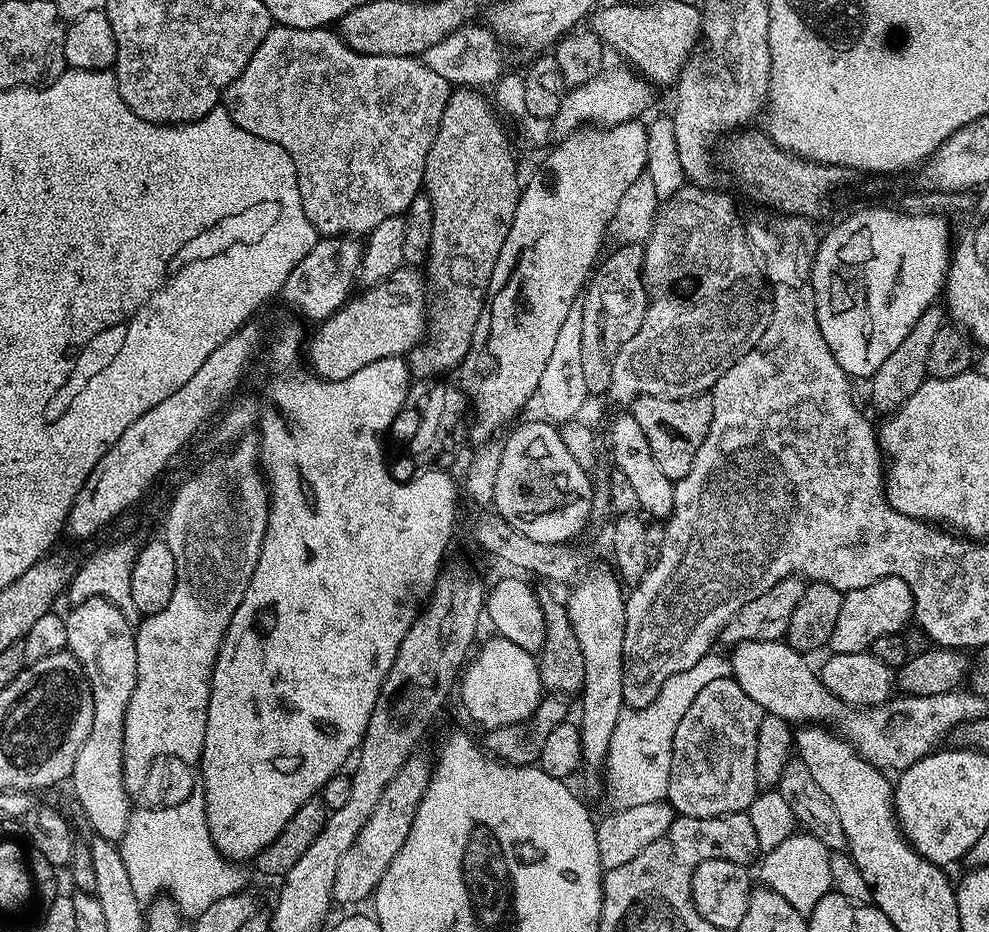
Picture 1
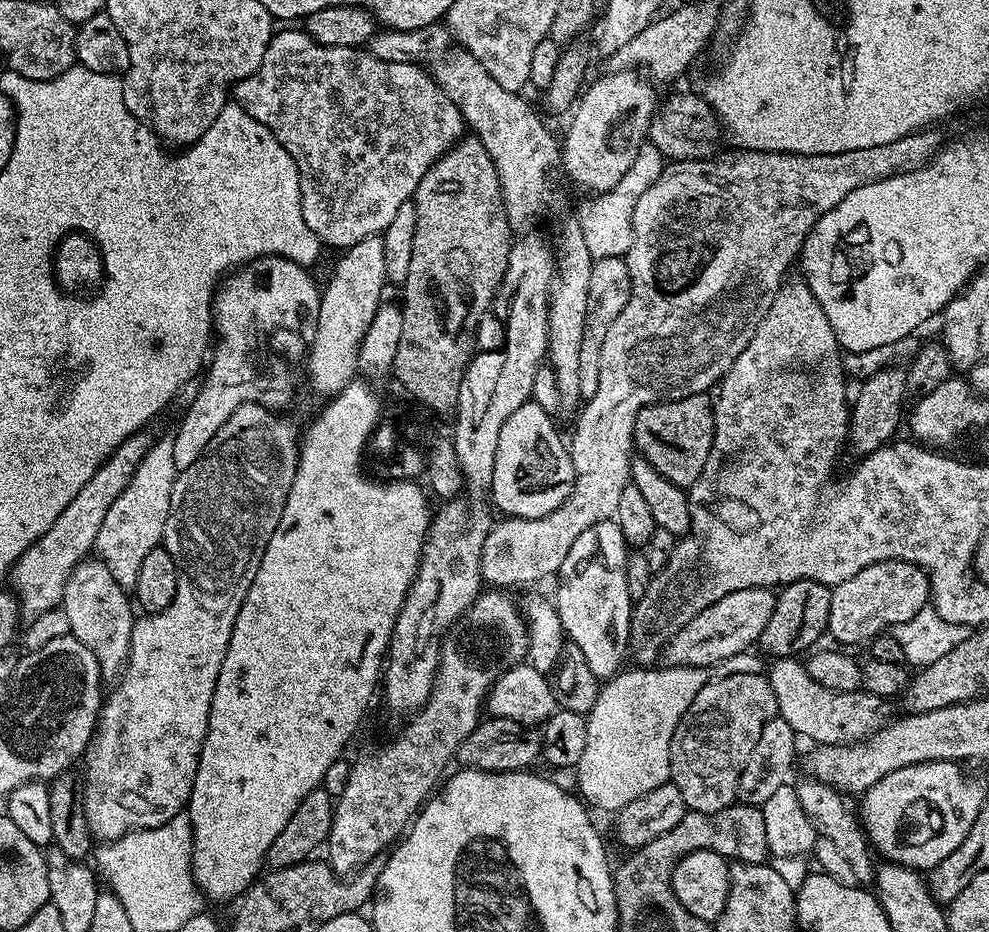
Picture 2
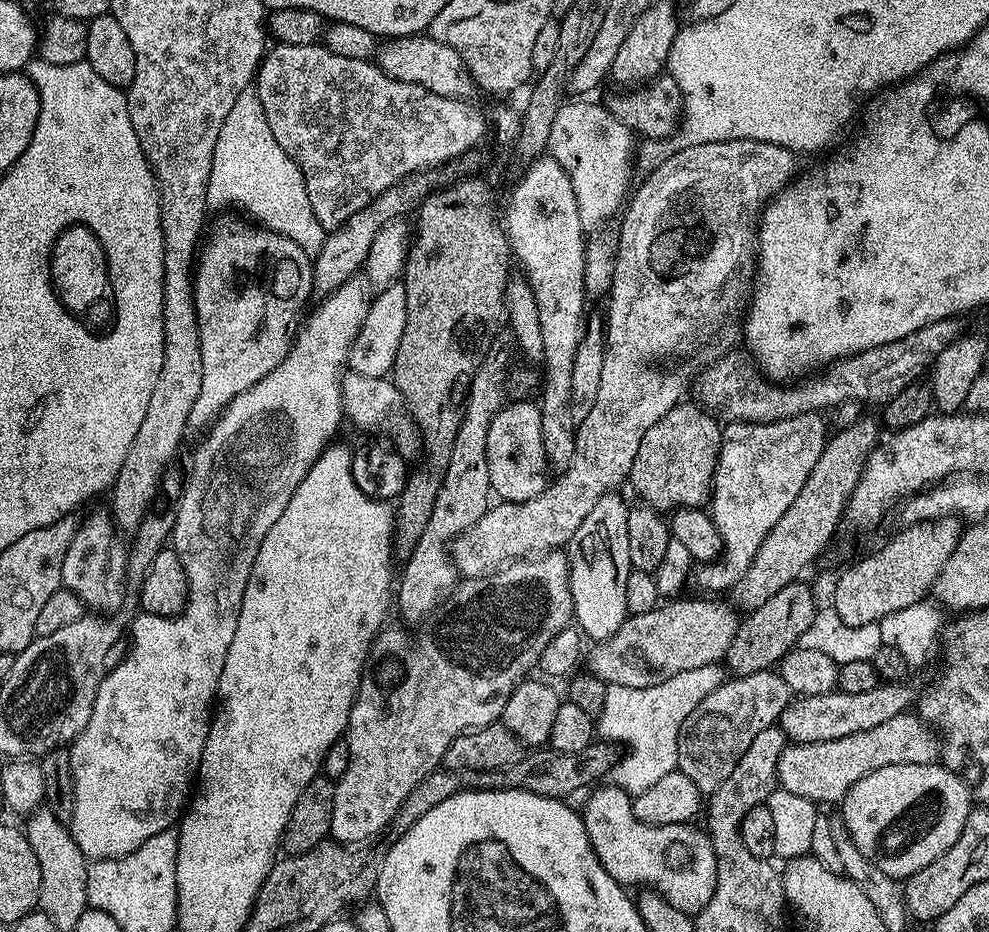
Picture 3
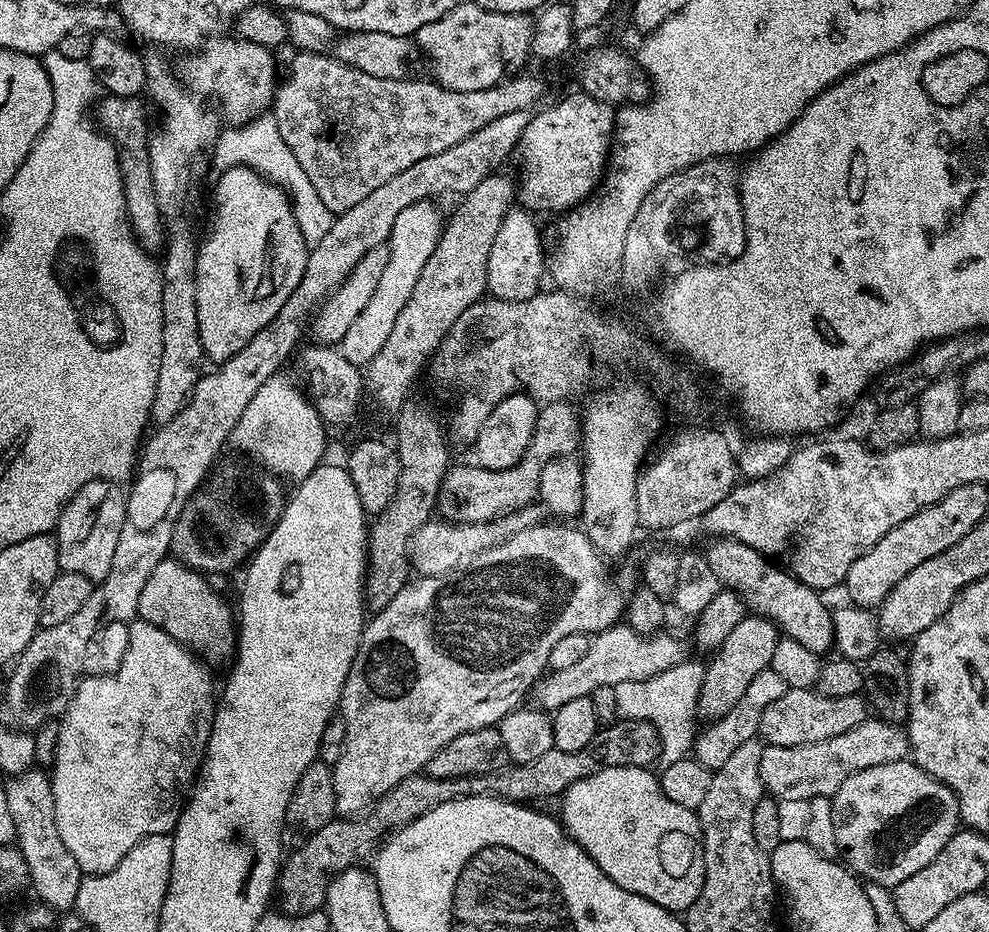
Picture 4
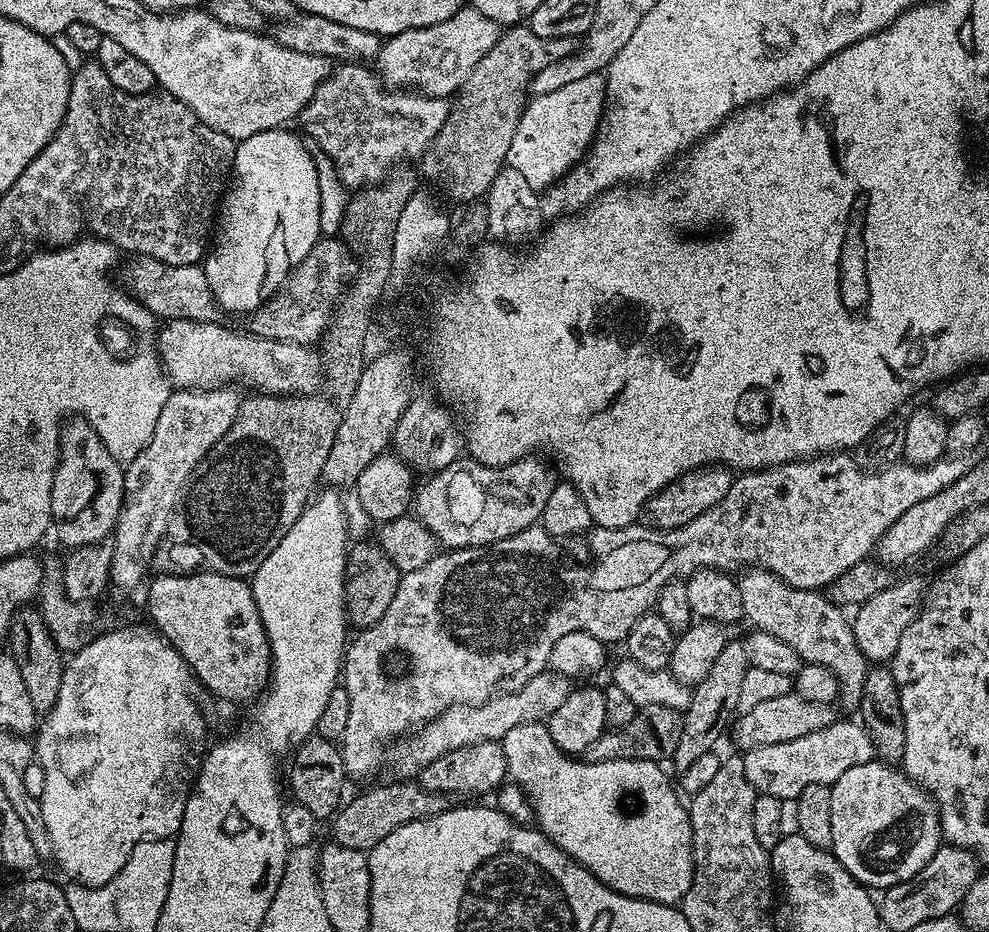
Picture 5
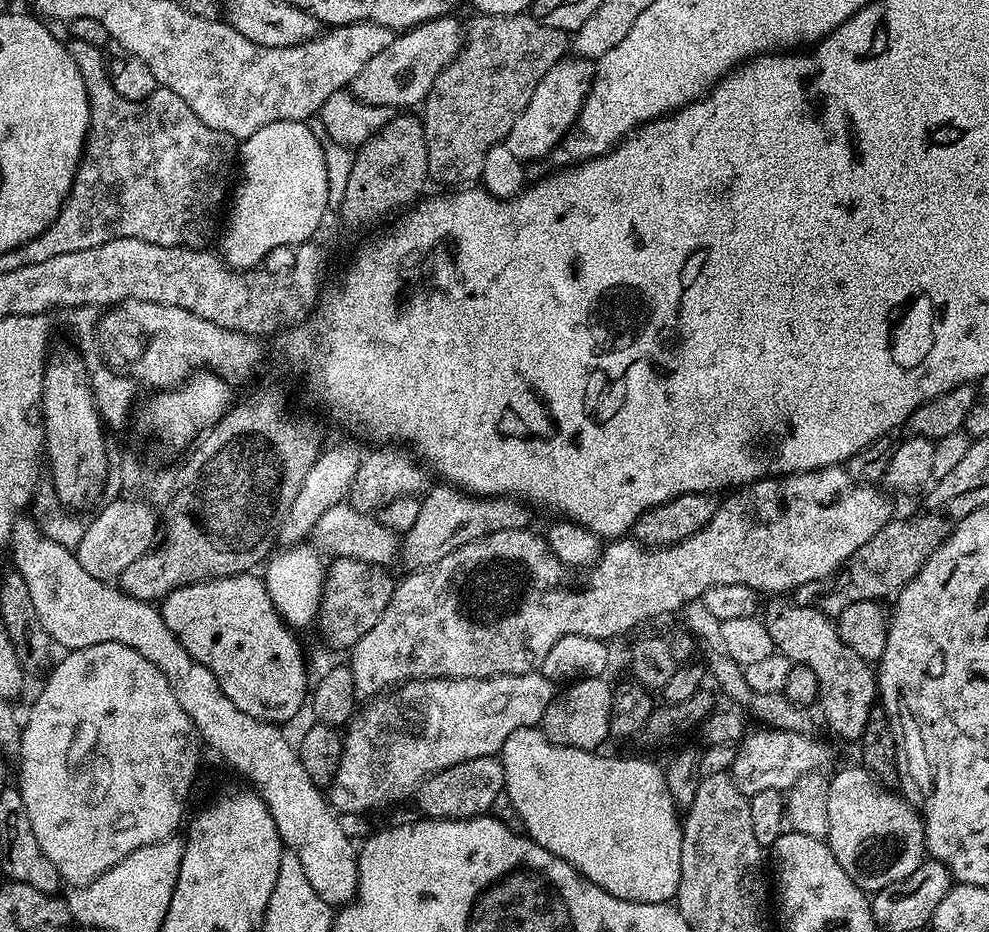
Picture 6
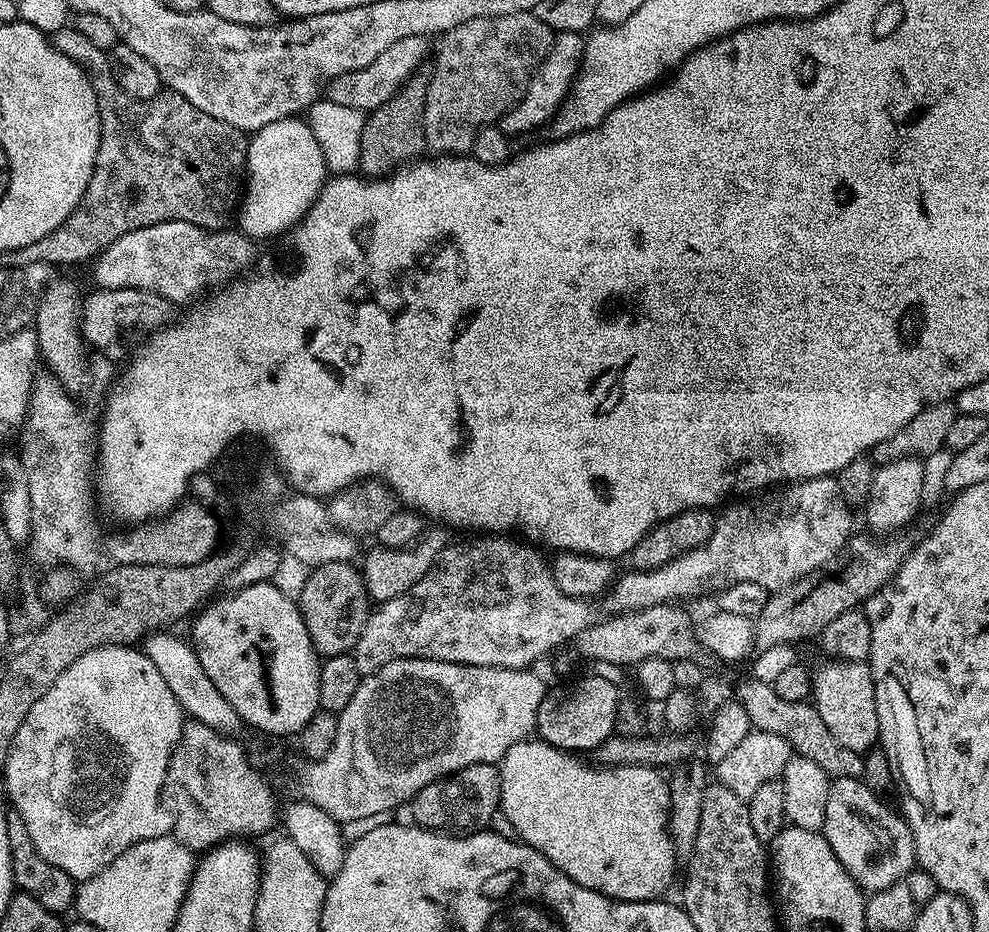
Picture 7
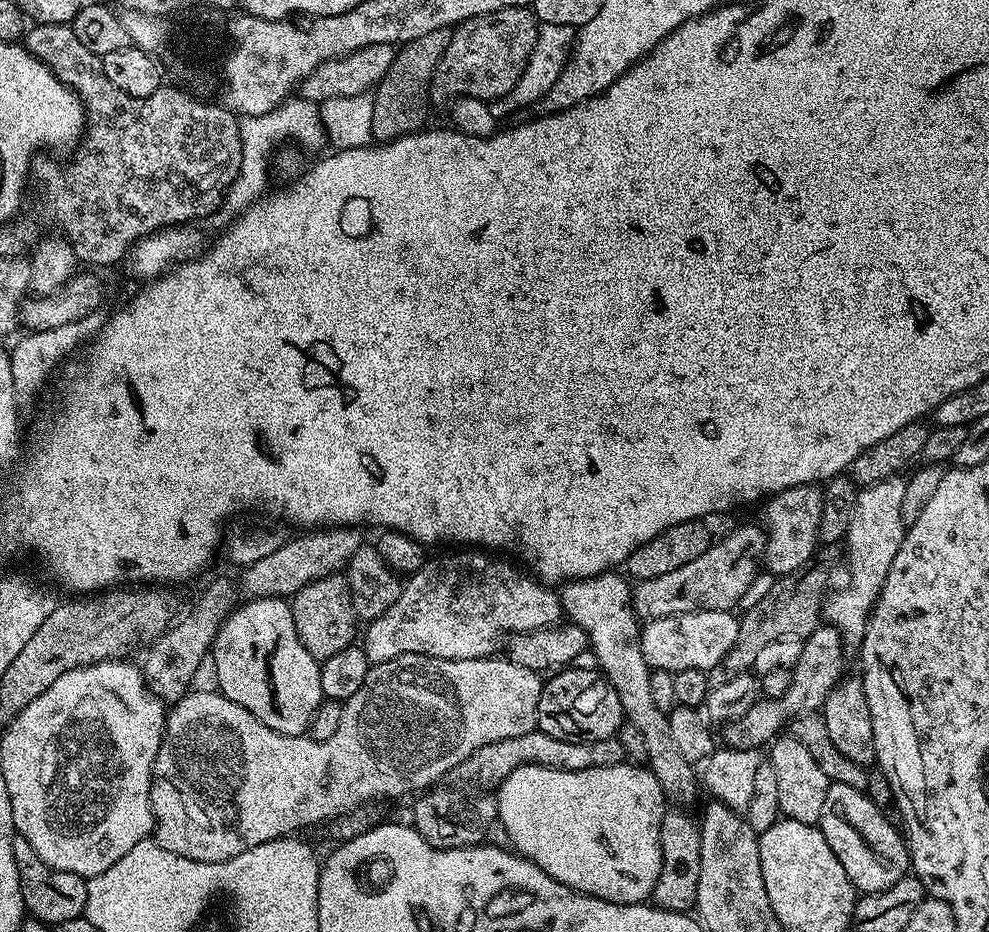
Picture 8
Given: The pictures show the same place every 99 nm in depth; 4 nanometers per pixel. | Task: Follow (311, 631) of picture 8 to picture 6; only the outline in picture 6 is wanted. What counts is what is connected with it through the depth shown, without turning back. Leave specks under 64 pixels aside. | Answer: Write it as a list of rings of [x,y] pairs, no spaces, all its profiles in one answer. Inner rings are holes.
[[[335,557],[324,573],[324,589],[320,599],[320,636],[332,648],[350,650],[382,618],[382,610],[392,597],[394,580],[378,564],[358,562],[354,558]]]

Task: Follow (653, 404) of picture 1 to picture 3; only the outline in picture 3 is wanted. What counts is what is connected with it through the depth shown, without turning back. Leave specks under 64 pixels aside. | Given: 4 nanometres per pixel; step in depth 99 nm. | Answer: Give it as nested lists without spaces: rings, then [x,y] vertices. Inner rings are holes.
[[[681,402],[675,404],[646,434],[642,434],[642,442],[638,446],[638,454],[634,454],[634,466],[630,470],[628,480],[643,503],[657,510],[675,510],[677,508],[698,508],[709,503],[712,494],[712,479],[720,453],[721,421],[711,412],[700,407],[699,403]]]

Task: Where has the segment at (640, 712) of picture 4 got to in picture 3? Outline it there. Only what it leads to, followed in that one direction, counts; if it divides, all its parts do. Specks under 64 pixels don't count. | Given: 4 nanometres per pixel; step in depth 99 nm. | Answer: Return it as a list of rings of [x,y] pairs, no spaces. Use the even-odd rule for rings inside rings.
[[[719,663],[686,670],[652,687],[609,684],[602,714],[596,718],[596,732],[601,739],[622,746],[624,744],[629,750],[611,768],[613,785],[635,796],[650,790],[663,775],[675,771],[679,730],[698,703],[723,684],[727,676],[725,667]]]

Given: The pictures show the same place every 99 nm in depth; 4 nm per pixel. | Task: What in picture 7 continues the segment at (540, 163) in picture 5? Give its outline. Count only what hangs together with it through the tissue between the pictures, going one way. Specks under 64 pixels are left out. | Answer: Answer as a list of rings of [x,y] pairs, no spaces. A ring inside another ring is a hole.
[[[561,32],[553,39],[546,58],[536,68],[536,72],[527,81],[528,89],[522,92],[513,108],[507,109],[498,121],[498,127],[509,138],[520,136],[523,132],[543,129],[548,121],[560,110],[560,105],[568,97],[570,86],[580,69],[584,57],[585,37],[579,32]]]

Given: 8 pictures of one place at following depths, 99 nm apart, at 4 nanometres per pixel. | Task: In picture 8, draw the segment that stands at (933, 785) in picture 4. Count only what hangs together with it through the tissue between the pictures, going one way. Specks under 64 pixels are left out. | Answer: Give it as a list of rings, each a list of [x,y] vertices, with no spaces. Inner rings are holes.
[[[829,783],[826,802],[822,802],[819,827],[826,842],[830,842],[830,850],[838,854],[838,862],[842,862],[842,870],[846,870],[857,893],[886,890],[909,871],[908,845],[901,829],[890,823],[882,810],[870,802],[867,791]]]

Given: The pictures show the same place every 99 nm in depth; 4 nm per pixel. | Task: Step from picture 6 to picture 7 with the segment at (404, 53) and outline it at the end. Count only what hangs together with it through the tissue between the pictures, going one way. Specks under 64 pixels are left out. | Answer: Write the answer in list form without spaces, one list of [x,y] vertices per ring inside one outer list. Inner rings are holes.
[[[415,36],[402,38],[402,42],[394,42],[394,46],[386,46],[386,50],[382,50],[382,54],[378,54],[378,58],[370,62],[370,66],[362,66],[362,70],[350,70],[350,74],[338,74],[338,78],[330,80],[326,98],[330,102],[353,107],[354,110],[360,110],[365,114],[374,111],[392,99],[392,95],[423,65],[420,63],[427,56],[429,59],[428,44],[429,41],[425,37]]]

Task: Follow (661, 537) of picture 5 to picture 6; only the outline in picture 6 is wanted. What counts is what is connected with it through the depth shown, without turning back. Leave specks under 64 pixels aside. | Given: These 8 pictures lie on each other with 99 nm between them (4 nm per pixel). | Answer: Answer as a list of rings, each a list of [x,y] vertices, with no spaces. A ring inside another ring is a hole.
[[[833,466],[831,468],[819,468],[813,472],[791,472],[789,476],[773,476],[766,480],[756,480],[752,484],[745,484],[739,490],[725,495],[719,501],[714,518],[698,530],[690,538],[686,538],[677,544],[670,544],[665,548],[647,548],[635,538],[616,538],[603,545],[600,553],[600,559],[591,565],[590,570],[585,571],[577,578],[573,584],[560,584],[557,588],[552,588],[552,564],[554,557],[552,549],[549,548],[547,539],[543,535],[535,536],[532,530],[528,528],[511,528],[510,530],[498,530],[490,532],[488,535],[446,554],[442,562],[434,562],[434,566],[429,568],[418,568],[407,573],[408,577],[404,581],[397,583],[392,590],[392,597],[382,610],[382,618],[362,634],[360,641],[350,649],[350,667],[354,674],[354,686],[356,687],[357,697],[376,698],[381,695],[383,688],[387,690],[395,689],[397,686],[409,680],[435,680],[437,678],[486,678],[487,676],[509,676],[510,674],[522,674],[539,669],[541,662],[554,642],[567,635],[585,635],[586,638],[600,639],[605,642],[612,642],[615,636],[620,636],[623,632],[631,630],[635,624],[640,624],[643,620],[652,620],[655,616],[660,616],[663,612],[676,612],[683,604],[688,604],[691,600],[699,601],[704,592],[712,587],[734,586],[735,583],[741,586],[752,587],[757,594],[772,592],[768,594],[788,594],[791,588],[796,588],[799,584],[812,584],[815,580],[820,580],[823,576],[828,576],[832,571],[843,569],[848,559],[852,557],[882,526],[886,526],[888,521],[893,519],[894,512],[888,505],[886,497],[880,493],[879,487],[871,484],[861,484],[857,486],[850,478],[847,467]]]

